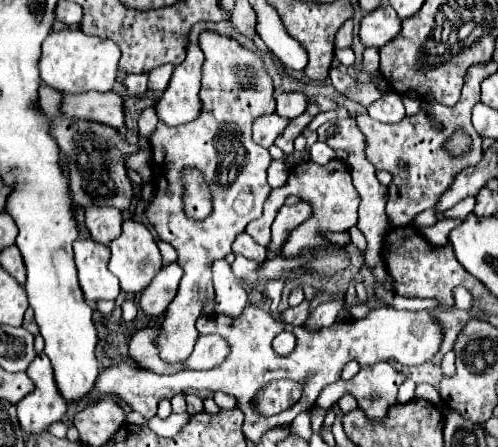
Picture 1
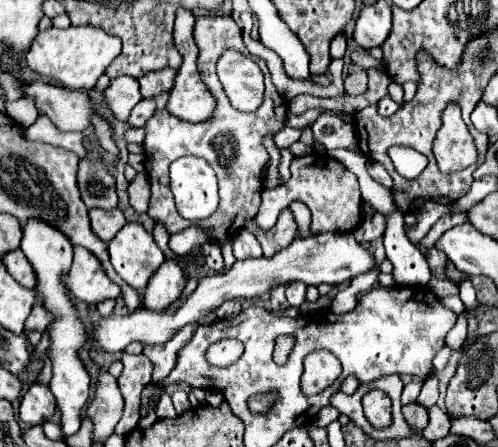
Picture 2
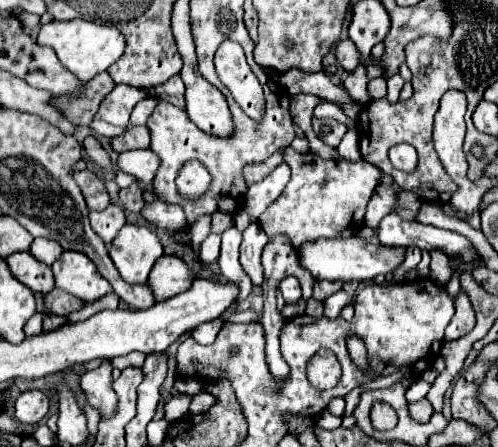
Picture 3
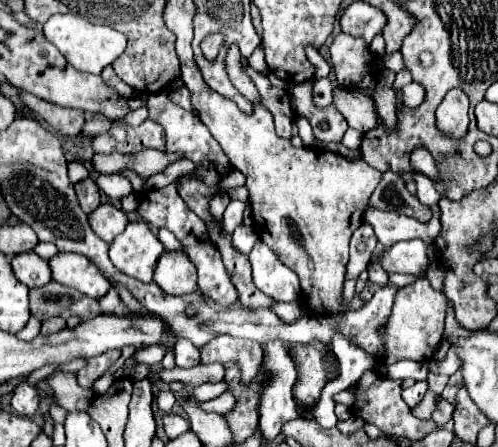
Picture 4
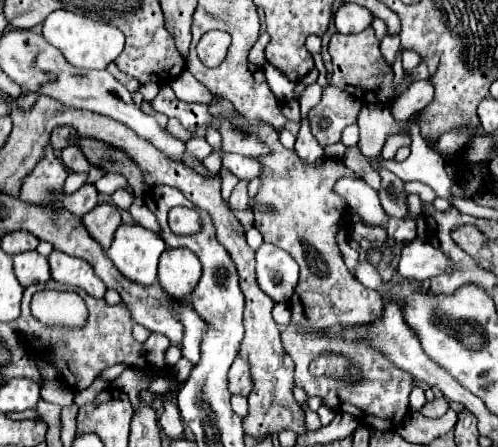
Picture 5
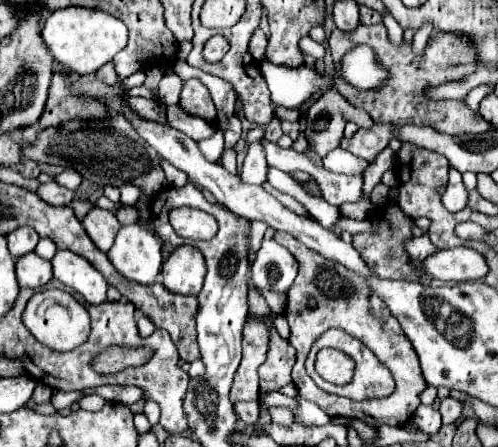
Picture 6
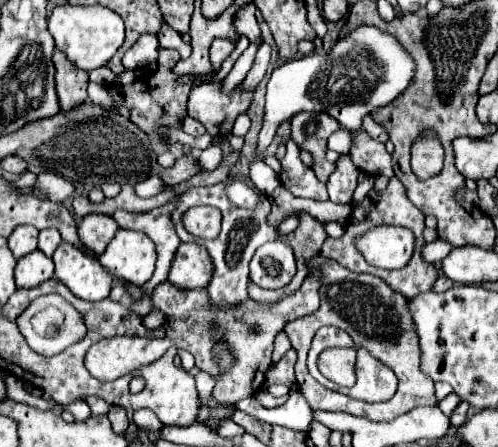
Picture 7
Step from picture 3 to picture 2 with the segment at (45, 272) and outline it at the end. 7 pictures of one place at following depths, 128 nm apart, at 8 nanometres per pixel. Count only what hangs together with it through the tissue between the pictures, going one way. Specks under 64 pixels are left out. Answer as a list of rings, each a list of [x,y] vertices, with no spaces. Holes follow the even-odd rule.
[[[14,250],[14,252],[4,254],[2,256],[2,262],[4,262],[6,270],[16,278],[16,282],[20,282],[24,288],[34,288],[36,278],[34,278],[32,266],[28,264],[26,256],[20,250]]]

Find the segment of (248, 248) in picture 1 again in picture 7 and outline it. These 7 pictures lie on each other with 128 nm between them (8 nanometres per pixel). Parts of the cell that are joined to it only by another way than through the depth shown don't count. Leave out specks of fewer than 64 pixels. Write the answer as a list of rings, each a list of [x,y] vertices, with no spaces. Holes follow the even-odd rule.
[[[284,240],[262,244],[250,262],[250,280],[260,288],[282,288],[296,274],[294,252]]]

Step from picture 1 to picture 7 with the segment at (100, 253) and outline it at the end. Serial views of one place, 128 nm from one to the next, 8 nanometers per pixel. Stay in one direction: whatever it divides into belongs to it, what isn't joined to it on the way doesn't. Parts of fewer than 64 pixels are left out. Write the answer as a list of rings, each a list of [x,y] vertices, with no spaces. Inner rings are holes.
[[[62,242],[54,256],[56,264],[56,278],[70,288],[70,292],[82,300],[98,302],[108,298],[112,276],[102,268],[96,258],[86,256],[76,246]]]

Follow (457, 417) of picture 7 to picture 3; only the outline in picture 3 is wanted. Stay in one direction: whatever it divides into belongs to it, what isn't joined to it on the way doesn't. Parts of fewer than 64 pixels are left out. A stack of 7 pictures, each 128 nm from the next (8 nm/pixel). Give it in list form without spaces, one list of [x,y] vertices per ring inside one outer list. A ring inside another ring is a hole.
[[[422,398],[420,402],[414,402],[414,404],[410,404],[410,416],[416,420],[416,422],[428,422],[430,420],[430,416],[432,416],[432,408],[430,408],[430,404],[426,402],[426,398]]]

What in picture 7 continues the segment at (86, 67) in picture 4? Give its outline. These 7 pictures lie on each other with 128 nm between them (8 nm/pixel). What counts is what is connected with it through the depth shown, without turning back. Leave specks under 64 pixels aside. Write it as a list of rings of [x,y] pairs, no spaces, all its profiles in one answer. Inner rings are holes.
[[[56,6],[48,18],[48,30],[56,40],[56,48],[64,52],[72,64],[86,72],[104,66],[124,42],[122,18],[104,6]]]

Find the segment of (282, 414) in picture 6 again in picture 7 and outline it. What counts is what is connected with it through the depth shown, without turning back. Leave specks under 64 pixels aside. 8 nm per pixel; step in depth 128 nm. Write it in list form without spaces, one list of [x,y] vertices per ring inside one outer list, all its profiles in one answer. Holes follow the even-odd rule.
[[[262,388],[260,392],[256,392],[256,398],[258,398],[258,400],[260,400],[260,404],[264,404],[266,408],[278,408],[278,406],[282,406],[282,404],[286,402],[286,396],[276,398],[276,396],[272,396],[270,392],[266,392],[264,388]]]

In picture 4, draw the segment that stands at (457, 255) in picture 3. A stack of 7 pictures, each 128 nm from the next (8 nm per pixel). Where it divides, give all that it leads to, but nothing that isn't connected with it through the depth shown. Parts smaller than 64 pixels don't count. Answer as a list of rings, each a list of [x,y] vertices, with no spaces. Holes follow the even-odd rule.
[[[366,208],[364,220],[372,224],[376,238],[388,248],[400,240],[422,240],[424,244],[434,244],[438,234],[440,234],[440,222],[430,220],[430,222],[418,222],[406,214],[398,212],[382,212],[382,210],[372,210]]]

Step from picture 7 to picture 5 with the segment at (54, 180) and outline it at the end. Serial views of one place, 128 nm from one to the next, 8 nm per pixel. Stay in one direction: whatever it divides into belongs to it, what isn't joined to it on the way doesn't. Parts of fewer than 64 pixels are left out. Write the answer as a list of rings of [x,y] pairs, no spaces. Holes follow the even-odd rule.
[[[76,138],[70,140],[68,146],[62,150],[62,162],[72,172],[88,172],[90,170],[90,162],[86,160],[84,152],[80,150],[80,144]]]

